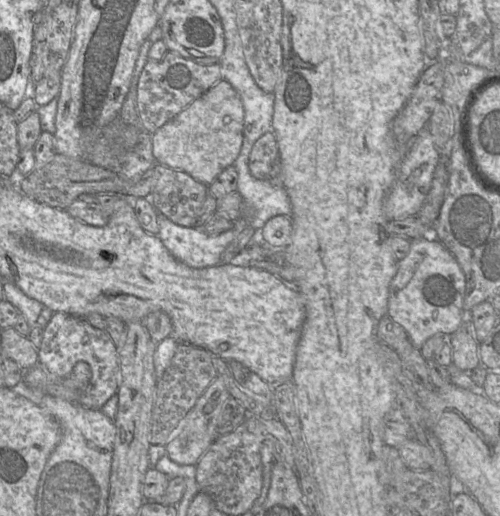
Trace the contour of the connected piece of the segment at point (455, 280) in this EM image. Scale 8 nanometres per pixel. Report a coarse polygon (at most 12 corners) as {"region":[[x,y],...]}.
{"region":[[411,239],[387,314],[421,350],[453,334],[465,275],[439,240]]}

